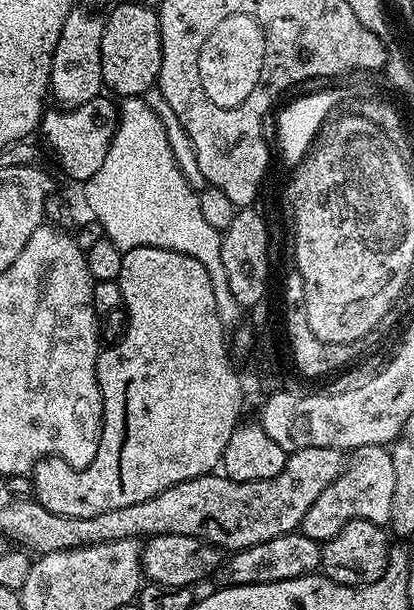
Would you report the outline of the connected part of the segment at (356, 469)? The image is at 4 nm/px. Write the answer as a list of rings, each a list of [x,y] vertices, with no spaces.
[[[380,444],[353,449],[340,478],[336,478],[328,490],[320,490],[320,498],[316,498],[308,514],[304,514],[301,532],[308,538],[325,542],[340,534],[345,524],[353,520],[370,520],[373,524],[389,525],[396,481],[390,451],[389,447]]]

